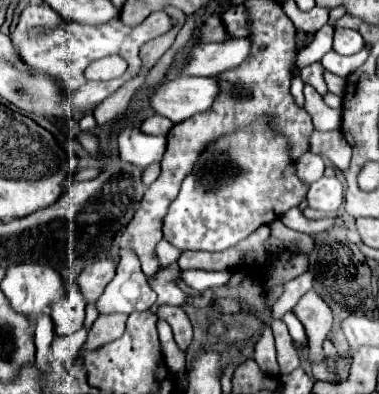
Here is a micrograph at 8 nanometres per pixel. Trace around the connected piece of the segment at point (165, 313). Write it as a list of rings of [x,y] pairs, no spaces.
[[[161,305],[157,309],[157,317],[159,319],[165,319],[173,333],[175,333],[175,341],[179,345],[181,351],[187,351],[191,341],[193,341],[193,327],[185,315],[185,311],[181,307],[171,307],[171,305]]]

